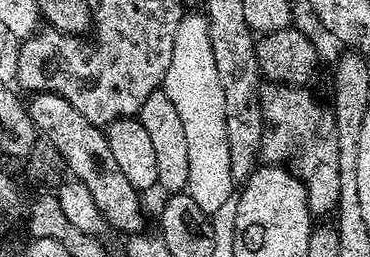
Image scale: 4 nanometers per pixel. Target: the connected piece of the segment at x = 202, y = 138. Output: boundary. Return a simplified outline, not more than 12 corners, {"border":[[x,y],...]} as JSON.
{"border":[[170,55],[164,93],[190,151],[186,192],[216,215],[234,197],[218,69]]}

